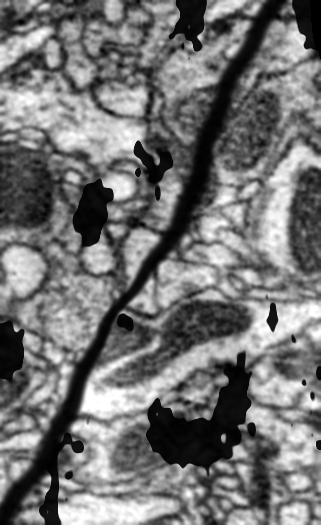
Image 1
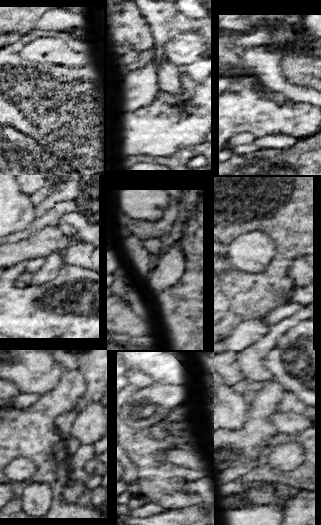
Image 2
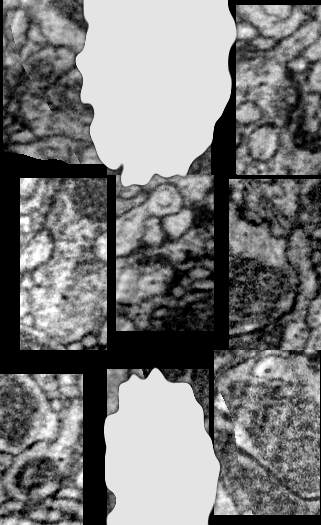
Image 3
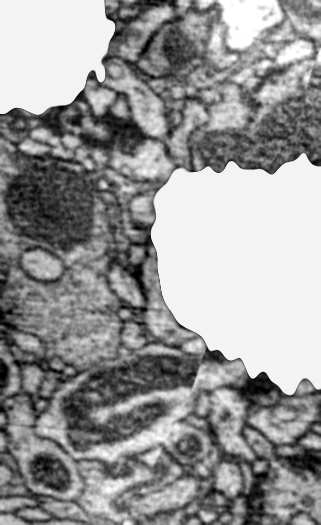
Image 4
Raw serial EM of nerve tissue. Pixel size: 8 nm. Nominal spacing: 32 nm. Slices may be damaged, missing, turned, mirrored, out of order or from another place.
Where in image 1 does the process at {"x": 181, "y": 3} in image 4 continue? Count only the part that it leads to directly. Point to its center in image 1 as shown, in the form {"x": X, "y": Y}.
{"x": 113, "y": 6}

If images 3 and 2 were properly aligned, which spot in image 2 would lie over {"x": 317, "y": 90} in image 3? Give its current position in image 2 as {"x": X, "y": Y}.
{"x": 86, "y": 442}

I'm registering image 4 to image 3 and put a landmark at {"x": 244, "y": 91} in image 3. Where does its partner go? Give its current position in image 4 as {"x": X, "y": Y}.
{"x": 307, "y": 502}

